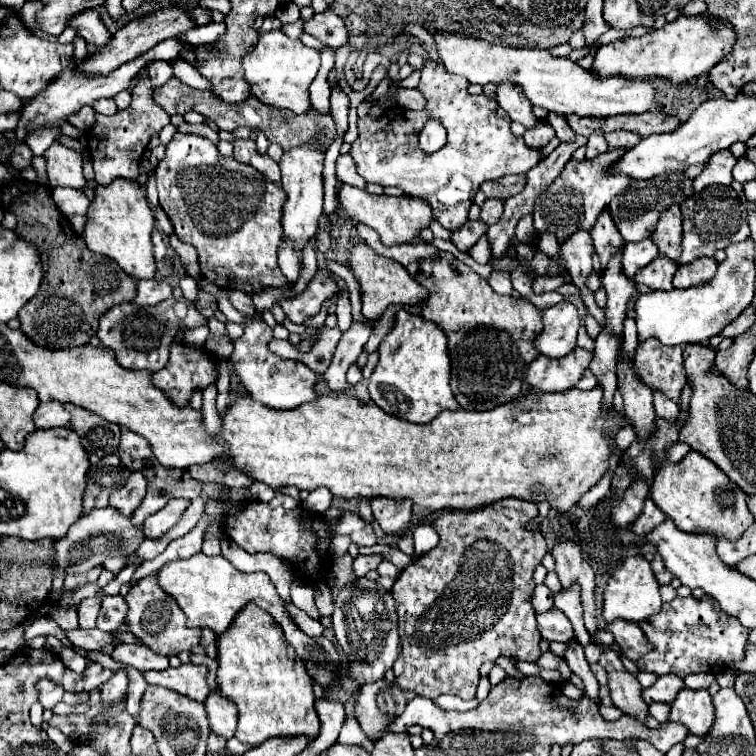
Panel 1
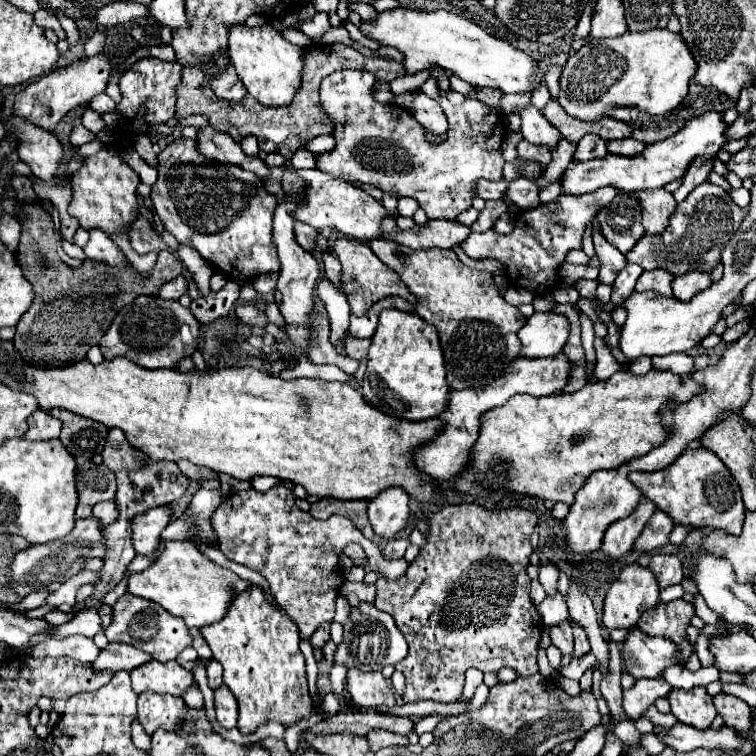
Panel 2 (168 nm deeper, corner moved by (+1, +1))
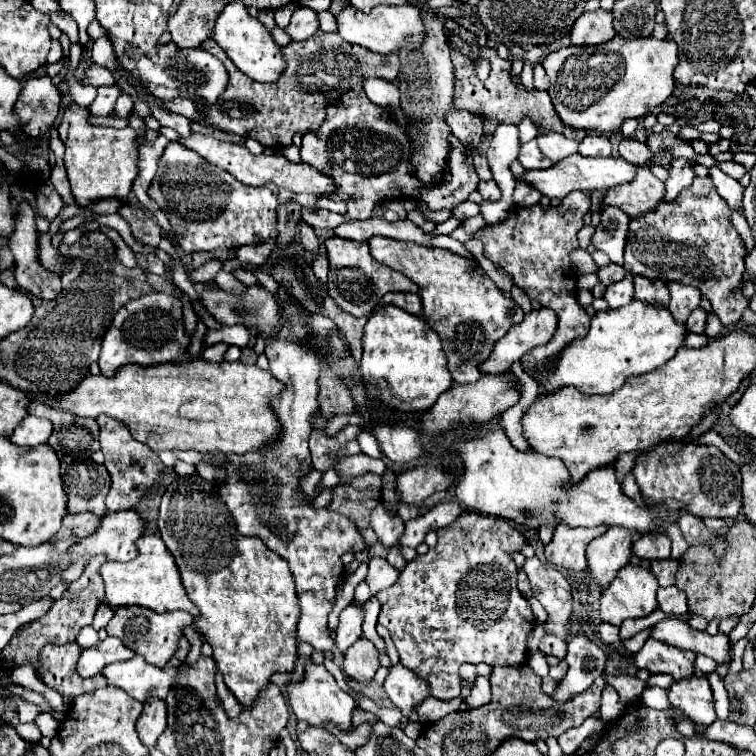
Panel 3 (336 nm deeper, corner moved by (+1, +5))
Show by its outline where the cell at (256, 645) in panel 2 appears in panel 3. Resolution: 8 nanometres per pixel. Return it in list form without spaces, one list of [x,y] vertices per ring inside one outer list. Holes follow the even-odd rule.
[[[199,474],[177,478],[165,488],[159,508],[159,536],[177,562],[187,596],[199,608],[195,628],[213,648],[215,666],[221,670],[227,688],[245,708],[249,708],[275,672],[291,672],[297,662],[295,626],[299,618],[299,600],[287,562],[279,554],[269,552],[261,538],[239,534],[217,486]]]

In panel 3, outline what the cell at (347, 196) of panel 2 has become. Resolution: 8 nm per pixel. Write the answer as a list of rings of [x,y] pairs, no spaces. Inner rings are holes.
[[[191,134],[189,138],[179,138],[179,142],[183,142],[183,146],[195,150],[197,154],[201,154],[201,158],[209,160],[209,164],[227,170],[229,174],[233,174],[239,182],[249,184],[249,186],[263,186],[265,182],[275,182],[277,190],[279,190],[279,202],[299,202],[301,206],[311,206],[315,208],[317,200],[323,194],[329,194],[335,190],[335,182],[333,178],[321,174],[319,170],[315,170],[313,166],[307,166],[303,162],[293,164],[289,162],[285,156],[281,154],[251,154],[245,146],[239,144],[231,144],[231,142],[221,142],[209,134]]]

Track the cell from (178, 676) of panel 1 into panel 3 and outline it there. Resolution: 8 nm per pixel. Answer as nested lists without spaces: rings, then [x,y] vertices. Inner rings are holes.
[[[133,656],[125,662],[115,662],[105,666],[101,674],[105,676],[109,686],[117,686],[125,690],[131,698],[145,702],[147,694],[157,696],[161,700],[167,696],[167,692],[175,684],[177,668],[169,668],[169,670],[155,668],[147,664],[145,658]]]

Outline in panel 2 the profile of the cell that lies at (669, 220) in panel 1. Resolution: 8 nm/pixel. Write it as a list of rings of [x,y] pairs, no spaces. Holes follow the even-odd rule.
[[[665,188],[657,190],[641,190],[637,192],[637,198],[643,206],[643,226],[647,234],[663,234],[665,226],[669,224],[669,218],[677,206],[671,192]]]

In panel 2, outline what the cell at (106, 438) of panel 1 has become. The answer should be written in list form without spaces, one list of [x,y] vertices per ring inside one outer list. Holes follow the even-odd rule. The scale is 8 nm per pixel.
[[[53,408],[49,410],[49,414],[63,420],[61,440],[77,458],[77,462],[91,460],[93,454],[101,454],[101,450],[105,448],[105,438],[109,434],[107,426],[101,426],[99,422],[81,418],[79,414],[61,408]]]

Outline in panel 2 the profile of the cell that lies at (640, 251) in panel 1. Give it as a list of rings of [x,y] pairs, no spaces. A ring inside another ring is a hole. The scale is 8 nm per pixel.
[[[627,262],[625,270],[621,270],[621,272],[617,274],[617,278],[615,278],[615,284],[613,284],[615,290],[613,290],[611,302],[621,304],[621,302],[633,292],[635,282],[637,282],[637,278],[641,276],[641,272],[643,272],[641,266],[637,266],[637,264],[633,264],[633,262]]]

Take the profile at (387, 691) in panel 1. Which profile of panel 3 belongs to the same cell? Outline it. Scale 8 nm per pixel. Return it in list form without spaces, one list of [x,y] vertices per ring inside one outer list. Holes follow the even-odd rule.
[[[359,638],[353,646],[347,648],[343,670],[349,678],[357,680],[359,684],[367,684],[373,680],[377,668],[379,668],[377,648],[367,638]]]

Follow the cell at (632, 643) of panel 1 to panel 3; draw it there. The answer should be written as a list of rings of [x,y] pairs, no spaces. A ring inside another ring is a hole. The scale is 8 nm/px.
[[[649,638],[645,646],[635,654],[635,664],[639,668],[649,668],[653,674],[665,672],[665,674],[671,674],[675,680],[683,680],[693,676],[695,656],[697,654],[689,650],[681,650]]]

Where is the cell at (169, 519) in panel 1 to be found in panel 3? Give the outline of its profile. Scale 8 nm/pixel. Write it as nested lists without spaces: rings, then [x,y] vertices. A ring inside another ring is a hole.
[[[125,510],[125,512],[113,512],[101,518],[101,526],[97,528],[97,534],[91,534],[89,538],[83,538],[73,546],[71,562],[85,558],[87,562],[103,554],[107,560],[115,562],[129,562],[137,556],[135,540],[141,536],[145,522],[139,518],[137,512]]]

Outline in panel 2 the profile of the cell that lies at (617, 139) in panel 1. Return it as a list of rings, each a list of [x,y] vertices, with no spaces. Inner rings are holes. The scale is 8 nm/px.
[[[621,138],[621,140],[607,142],[607,150],[611,154],[621,154],[621,156],[637,156],[637,154],[641,154],[643,148],[645,148],[645,144],[635,138]]]

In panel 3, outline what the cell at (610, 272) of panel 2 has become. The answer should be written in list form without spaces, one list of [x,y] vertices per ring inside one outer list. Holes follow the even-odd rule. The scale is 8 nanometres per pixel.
[[[617,264],[603,266],[603,268],[599,268],[599,272],[597,272],[599,280],[601,280],[605,286],[609,286],[609,284],[621,280],[621,278],[625,278],[625,274],[627,274],[627,272],[623,270],[623,266],[617,266]]]

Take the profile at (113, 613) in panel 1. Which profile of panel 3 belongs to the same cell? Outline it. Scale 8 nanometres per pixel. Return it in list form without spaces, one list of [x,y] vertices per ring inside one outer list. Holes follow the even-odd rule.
[[[101,604],[99,608],[97,608],[97,612],[95,612],[95,618],[93,618],[93,628],[95,630],[101,630],[101,628],[105,628],[107,626],[107,622],[113,618],[113,610],[109,608],[109,606],[105,606],[105,604]]]

